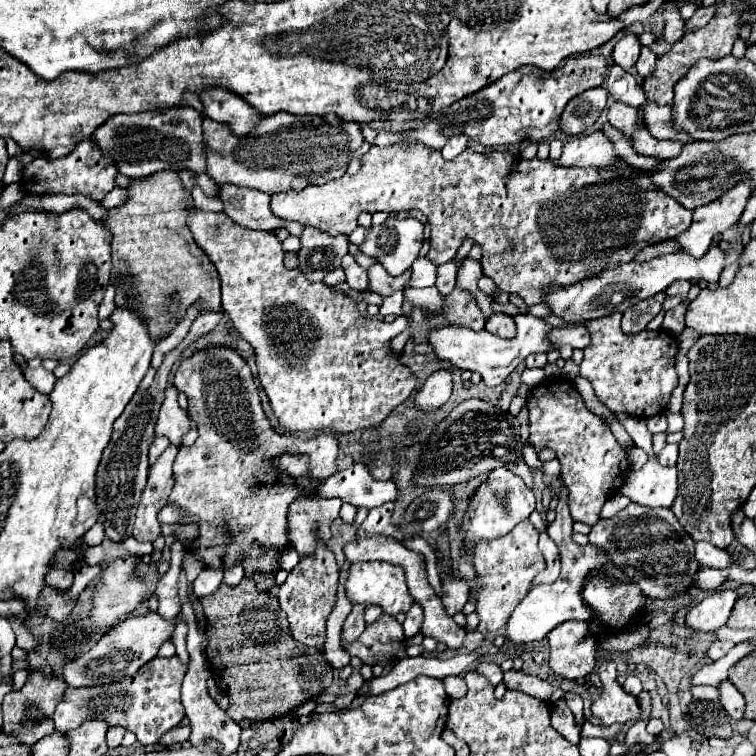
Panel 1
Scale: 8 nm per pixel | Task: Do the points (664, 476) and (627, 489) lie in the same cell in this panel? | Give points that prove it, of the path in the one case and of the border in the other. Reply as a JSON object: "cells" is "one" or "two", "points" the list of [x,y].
{"cells":"one","points":[[657,479]]}

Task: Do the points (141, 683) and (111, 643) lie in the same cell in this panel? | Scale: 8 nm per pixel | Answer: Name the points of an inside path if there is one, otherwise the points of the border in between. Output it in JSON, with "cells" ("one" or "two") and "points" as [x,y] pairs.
{"cells":"two","points":[[128,680],[135,676],[135,673],[145,663],[148,663],[157,656]]}

